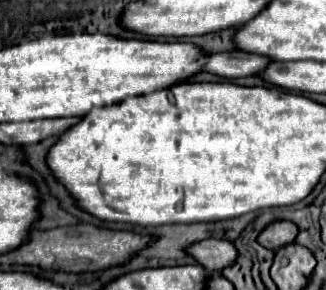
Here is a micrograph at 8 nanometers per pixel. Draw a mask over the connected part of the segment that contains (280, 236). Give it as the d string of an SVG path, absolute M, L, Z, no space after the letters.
M274 221L270 223L260 235L258 235L258 243L266 249L282 249L282 245L290 245L294 243L298 235L298 227L292 221Z

